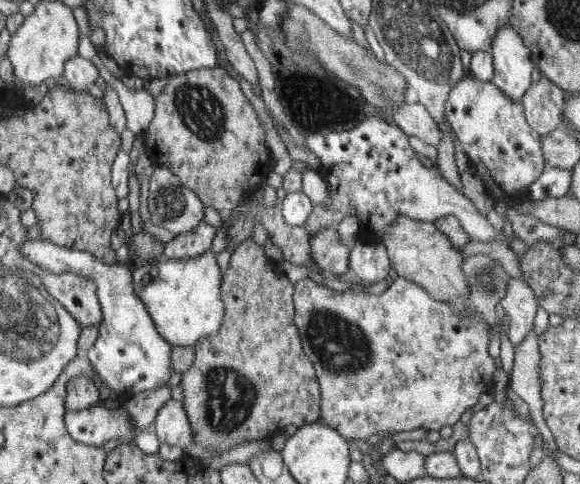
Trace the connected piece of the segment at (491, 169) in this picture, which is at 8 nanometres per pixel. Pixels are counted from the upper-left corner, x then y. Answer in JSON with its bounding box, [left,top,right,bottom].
[446,74,546,202]

